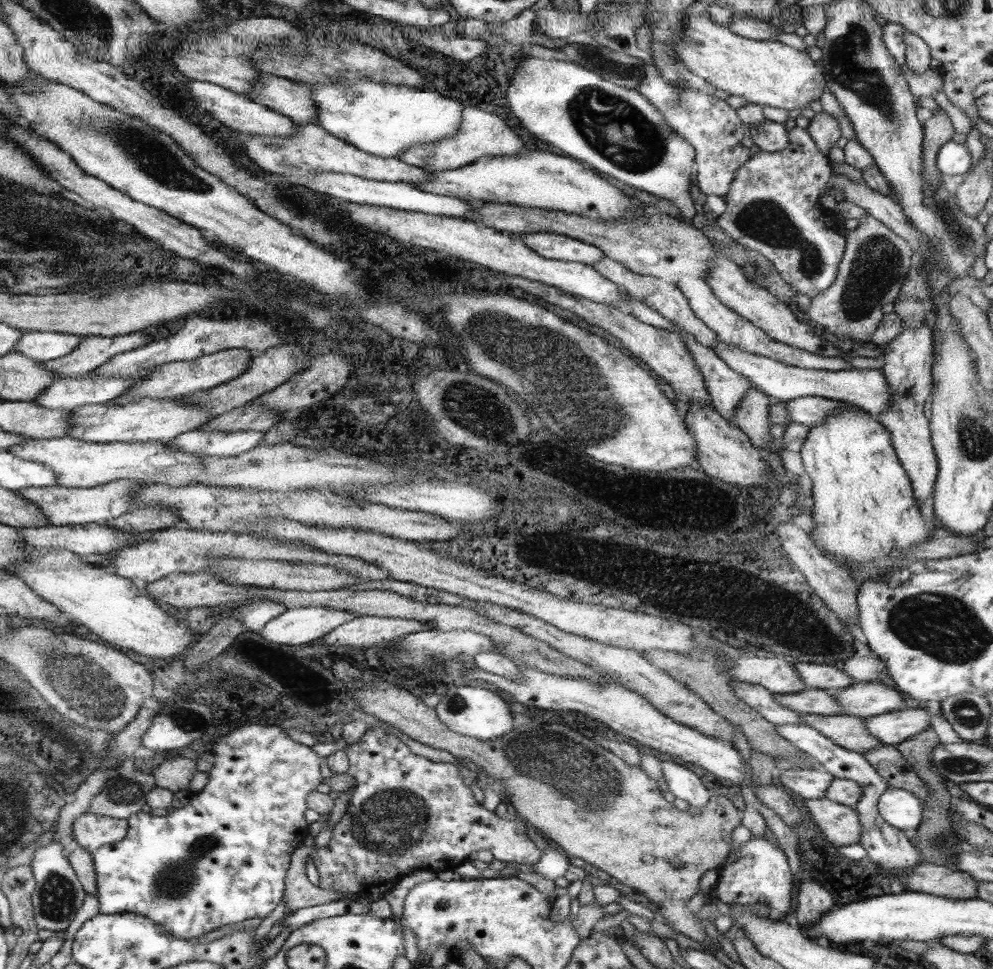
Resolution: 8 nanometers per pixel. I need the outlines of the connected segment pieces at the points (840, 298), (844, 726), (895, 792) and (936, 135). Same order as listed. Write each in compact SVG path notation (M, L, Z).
M871 215L862 216L860 224L849 231L836 280L831 287L811 300L805 313L818 324L837 336L862 340L877 329L882 320L882 306L895 302L916 253L910 243Z
M803 714L801 722L814 727L820 734L834 741L834 744L854 752L864 754L875 746L886 745L881 744L875 736L866 730L864 719L856 716Z
M888 787L877 804L880 816L907 834L908 839L916 836L923 819L923 802L911 792Z
M940 110L940 112L935 112L930 119L924 122L923 130L923 179L935 189L940 183L944 184L943 174L936 164L938 150L944 144L953 141L955 129L948 114Z

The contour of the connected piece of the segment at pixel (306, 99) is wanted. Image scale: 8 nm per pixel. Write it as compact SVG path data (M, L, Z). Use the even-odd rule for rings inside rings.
M258 72L257 84L248 93L248 97L251 101L263 104L274 112L287 116L295 124L318 124L318 111L314 100L312 100L312 90L300 83L294 83L292 80L280 76Z

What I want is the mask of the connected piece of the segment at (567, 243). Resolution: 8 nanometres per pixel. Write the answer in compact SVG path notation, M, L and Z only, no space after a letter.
M531 232L524 237L525 243L534 249L534 252L549 257L550 260L580 262L592 267L594 263L606 257L605 252L597 245L564 236L562 233Z

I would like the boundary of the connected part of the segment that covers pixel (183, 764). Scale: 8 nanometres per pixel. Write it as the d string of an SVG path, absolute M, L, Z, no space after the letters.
M174 757L164 760L152 772L158 787L172 792L190 790L190 780L198 772L196 761L186 757Z

